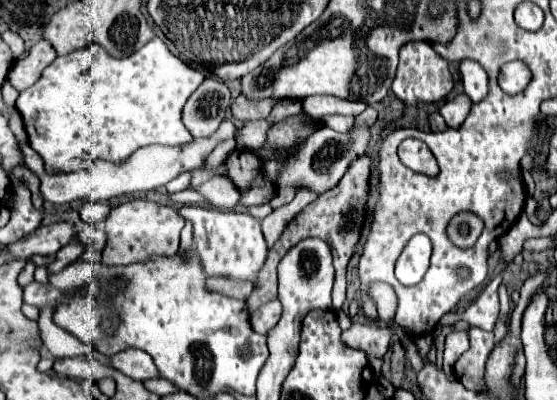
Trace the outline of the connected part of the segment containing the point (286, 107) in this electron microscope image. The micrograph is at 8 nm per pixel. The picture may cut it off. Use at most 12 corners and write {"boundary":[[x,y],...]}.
{"boundary":[[285,99],[271,111],[271,119],[283,119],[301,109],[297,101]]}

